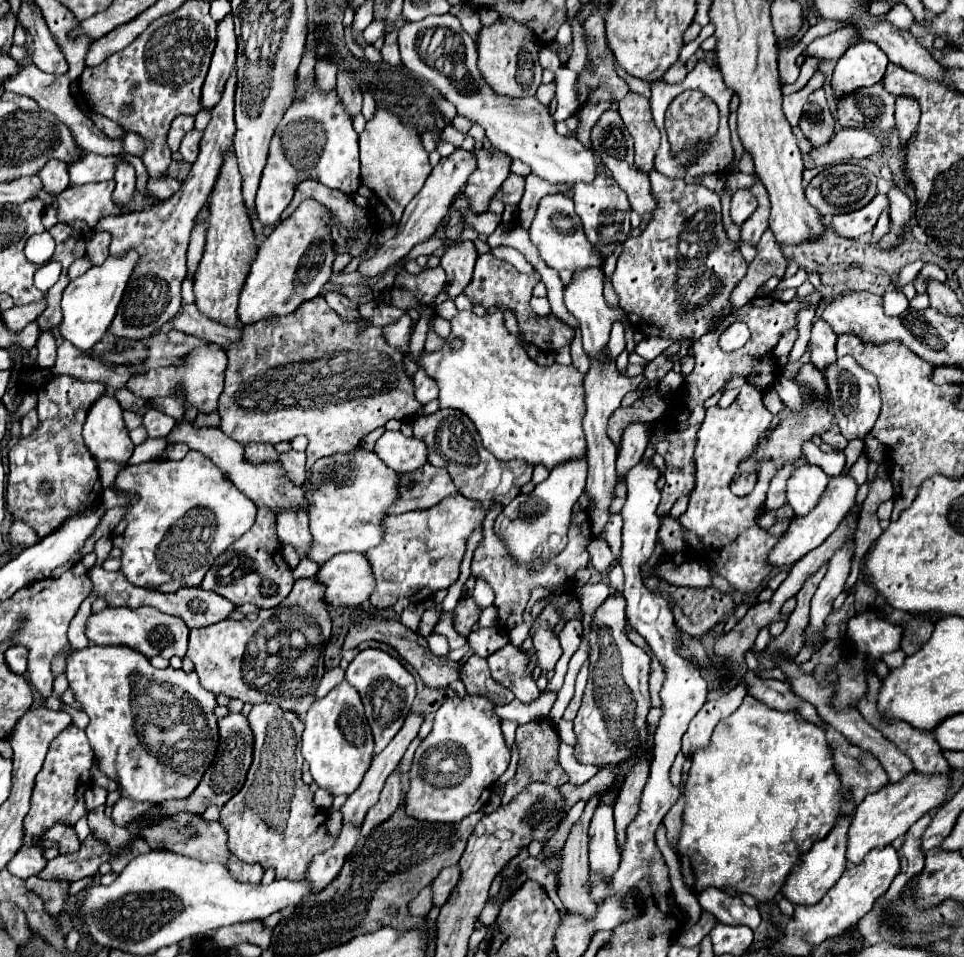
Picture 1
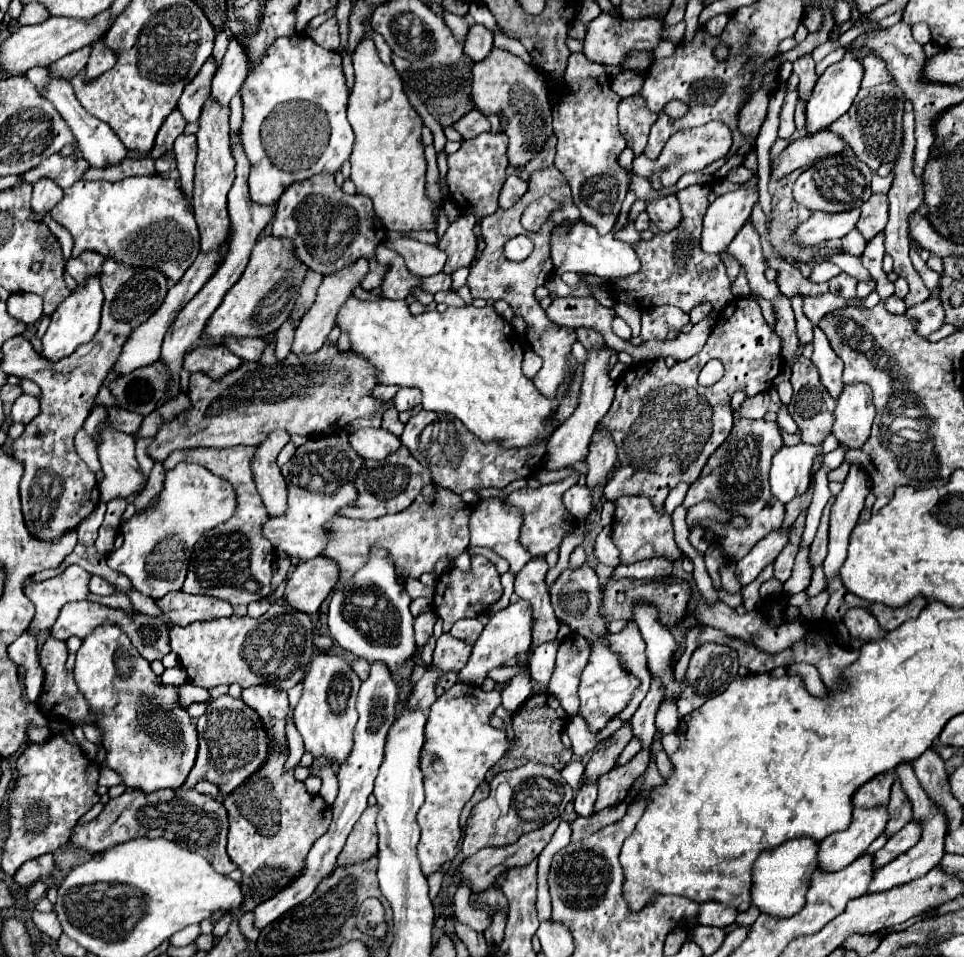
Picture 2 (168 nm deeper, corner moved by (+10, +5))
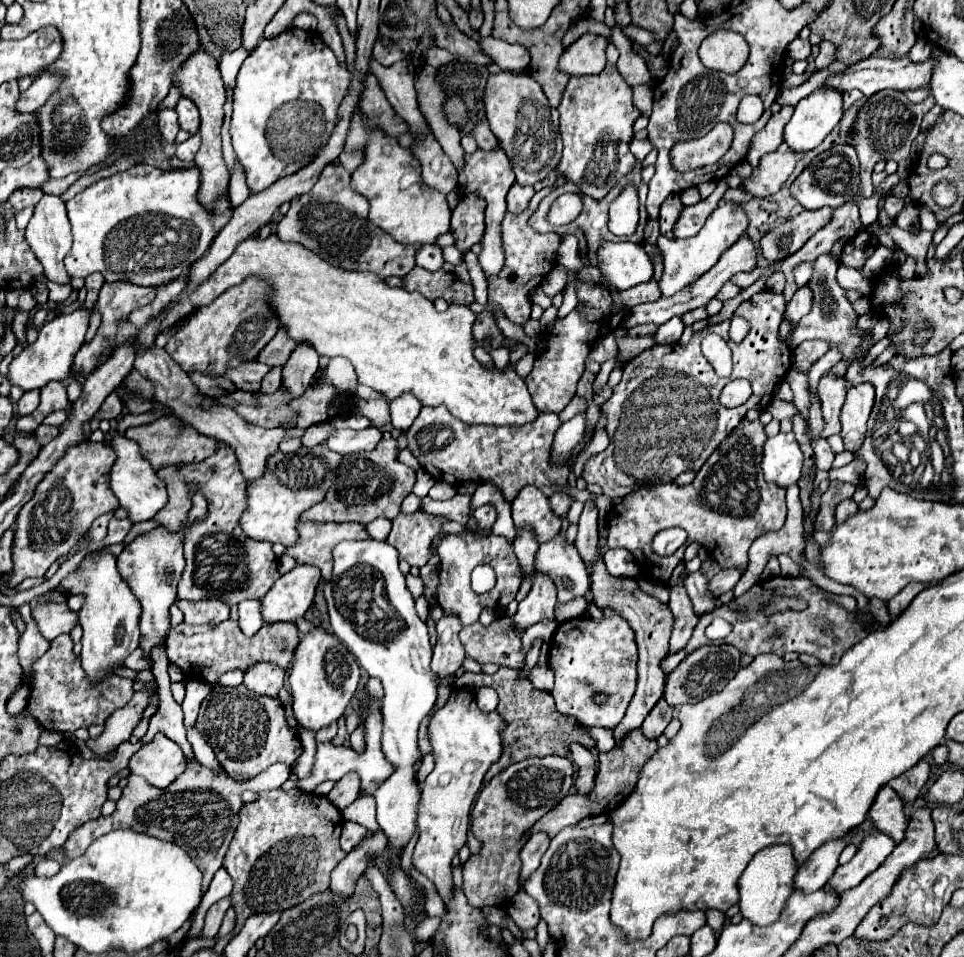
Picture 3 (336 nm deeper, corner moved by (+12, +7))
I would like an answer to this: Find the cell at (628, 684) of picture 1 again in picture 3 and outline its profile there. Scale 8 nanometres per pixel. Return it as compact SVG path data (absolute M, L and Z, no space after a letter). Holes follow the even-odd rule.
M563 532L539 546L535 570L545 572L553 578L559 602L567 602L575 596L583 596L585 592L589 592L589 576L585 564L575 544L567 542Z

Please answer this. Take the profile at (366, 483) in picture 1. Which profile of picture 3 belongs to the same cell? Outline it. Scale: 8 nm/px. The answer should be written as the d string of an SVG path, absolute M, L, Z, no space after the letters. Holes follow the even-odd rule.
M325 444L315 448L301 446L299 450L285 454L273 452L267 458L265 474L259 480L247 484L247 508L241 514L241 528L253 540L267 540L271 544L281 542L283 546L293 544L297 540L297 522L305 508L311 508L325 496L329 484L335 480L335 468L339 466L341 456L329 450Z

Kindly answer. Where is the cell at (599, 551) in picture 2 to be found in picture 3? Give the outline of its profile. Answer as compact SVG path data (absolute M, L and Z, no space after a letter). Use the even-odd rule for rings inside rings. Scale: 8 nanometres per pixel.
M625 548L607 550L603 556L607 574L613 578L637 578L639 576L639 564L633 558L633 554Z

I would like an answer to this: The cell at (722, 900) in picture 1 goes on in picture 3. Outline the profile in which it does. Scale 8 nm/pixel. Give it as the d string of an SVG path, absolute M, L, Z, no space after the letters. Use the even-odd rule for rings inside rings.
M707 910L707 924L713 930L721 930L725 924L725 914L721 910Z

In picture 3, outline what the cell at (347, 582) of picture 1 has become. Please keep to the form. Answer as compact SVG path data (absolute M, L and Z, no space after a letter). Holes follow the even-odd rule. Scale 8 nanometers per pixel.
M295 566L283 574L271 590L261 598L261 614L265 624L295 622L303 618L307 608L313 604L315 588L321 574L313 566Z

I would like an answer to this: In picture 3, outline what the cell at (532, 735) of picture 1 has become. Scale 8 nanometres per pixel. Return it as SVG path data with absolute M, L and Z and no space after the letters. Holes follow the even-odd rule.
M499 668L495 674L485 676L485 674L473 674L473 672L465 672L461 678L455 680L455 688L469 688L469 690L479 690L481 686L485 686L485 680L493 680L493 688L499 694L501 704L497 706L497 712L507 720L507 726L503 730L503 752L501 758L493 764L493 768L489 768L485 782L489 782L495 774L499 774L501 770L505 770L509 764L513 762L521 762L525 758L533 758L533 756L549 756L549 754L557 754L557 756L567 756L569 754L569 746L573 742L579 742L583 746L587 746L589 750L595 748L595 740L589 736L589 732L571 716L563 716L555 710L553 704L553 696L549 692L541 692L535 690L527 678L519 678L517 670L511 668ZM515 712L515 716L511 716ZM517 718L517 724L515 724ZM519 724L523 728L523 732L519 732Z

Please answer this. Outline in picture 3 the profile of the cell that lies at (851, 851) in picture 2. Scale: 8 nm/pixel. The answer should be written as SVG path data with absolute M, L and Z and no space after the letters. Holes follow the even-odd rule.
M843 836L843 840L833 840L833 844L825 844L825 848L817 848L817 852L813 852L813 856L809 856L809 860L797 870L793 888L809 894L823 888L829 876L837 870L837 860L845 846L847 836Z

